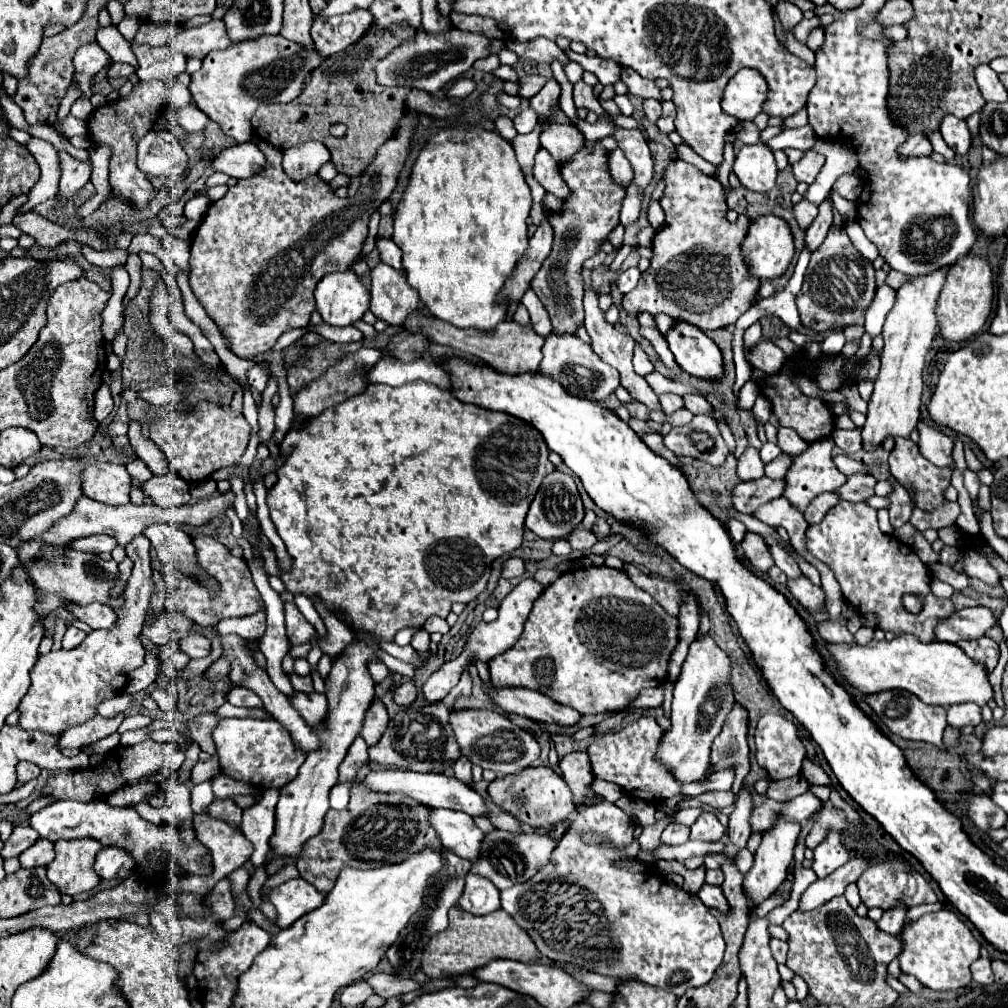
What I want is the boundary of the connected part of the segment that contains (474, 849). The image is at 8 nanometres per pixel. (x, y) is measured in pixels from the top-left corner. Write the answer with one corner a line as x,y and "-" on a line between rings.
428,809
430,825
436,829
442,847
464,859
476,859
484,833
476,827
468,813
456,813
454,809

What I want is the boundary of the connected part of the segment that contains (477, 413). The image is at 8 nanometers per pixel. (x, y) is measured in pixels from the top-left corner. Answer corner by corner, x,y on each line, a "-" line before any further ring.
424,381
408,383
402,387
372,383
362,393
344,399
340,405
334,405
332,409
324,409
324,413
320,413
308,421
294,421
290,431
286,433
284,441
280,443
280,451
284,455
284,461
282,461
280,471
276,471
278,481
268,489
268,497
266,497
266,503
270,509
270,519
276,525
276,531
280,535
280,539
284,541
288,555
292,557
292,567
280,569
280,579
282,579
286,591
302,593
312,601
318,599
338,621
340,621
340,617
334,609
344,609
344,617
348,617
348,621
352,621
350,627
356,633
356,639
336,657
336,661
332,663
332,669
328,673
328,679
324,681
326,691
328,691
328,715
322,721
320,729
312,727
312,731
320,739
320,747
316,751
308,753
306,763
300,767
298,777
294,781
290,781
288,785
284,785
284,789
280,789
280,799
276,805
276,831
270,839
270,845
274,847
276,857
288,855
288,857
292,857
288,863
294,863
302,851
304,841
314,837
320,831
324,815
330,809
328,793
338,783
338,767
344,761
352,741
360,735
364,715
366,715
368,705
374,697
374,679
368,671
368,663
380,659
376,653
377,650
381,649
378,641
394,641
394,635
402,627
408,627
408,625
422,627
430,615
438,615
438,617
446,619
454,601
470,603
472,599
476,599
486,589
492,561
522,545
524,519
526,519
528,507
530,507
542,479
548,473
556,471
556,467
548,459
548,445
544,443
544,437
540,435
538,429
534,429
526,421
520,421
518,417
510,417
508,413
488,411
488,409
472,405
472,403
462,403
454,395
440,391
438,387
424,383

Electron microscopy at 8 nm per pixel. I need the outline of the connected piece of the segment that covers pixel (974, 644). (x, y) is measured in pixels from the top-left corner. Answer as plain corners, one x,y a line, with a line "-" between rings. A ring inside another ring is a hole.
980,637
976,641
958,641
960,649
964,649
966,655
970,655
974,661
982,661
986,669
994,669
1000,657
998,643
990,637

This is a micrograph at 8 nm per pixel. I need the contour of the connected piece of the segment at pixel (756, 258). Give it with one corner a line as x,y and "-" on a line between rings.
774,215
752,221
742,243
742,255
748,271
760,281
784,275
794,255
794,243
788,223

